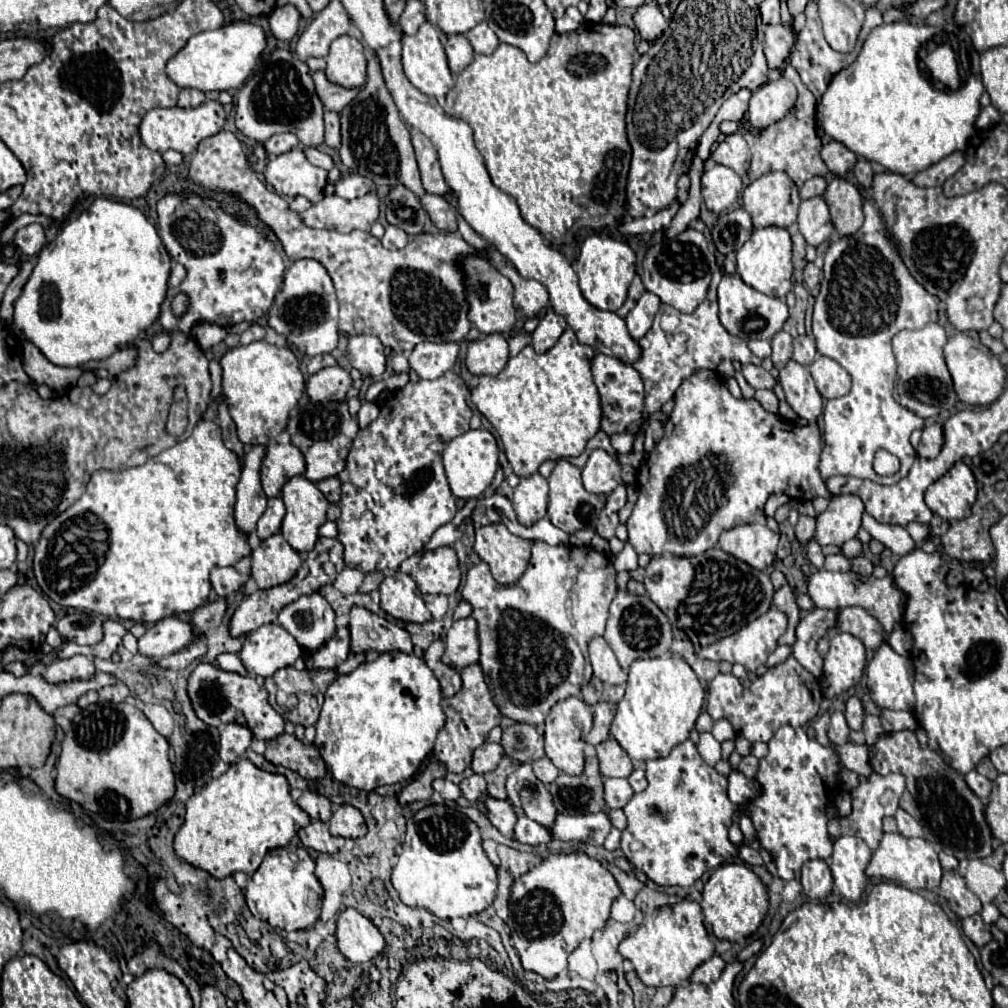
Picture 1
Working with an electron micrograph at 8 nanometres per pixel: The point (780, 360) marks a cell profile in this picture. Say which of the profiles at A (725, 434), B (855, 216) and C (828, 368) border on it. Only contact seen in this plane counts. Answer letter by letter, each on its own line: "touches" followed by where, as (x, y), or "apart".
A: apart
B: apart
C: apart

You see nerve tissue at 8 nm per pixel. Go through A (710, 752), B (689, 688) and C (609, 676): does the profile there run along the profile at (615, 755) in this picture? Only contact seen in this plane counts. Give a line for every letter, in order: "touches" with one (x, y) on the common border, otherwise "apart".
A: apart
B: touches (622, 748)
C: apart

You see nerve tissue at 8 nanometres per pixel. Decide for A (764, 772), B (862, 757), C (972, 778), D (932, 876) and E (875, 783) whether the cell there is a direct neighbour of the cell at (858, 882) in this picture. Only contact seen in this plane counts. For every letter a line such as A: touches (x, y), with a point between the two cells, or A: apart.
A: touches (832, 850)
B: apart
C: apart
D: touches (867, 866)
E: touches (858, 838)

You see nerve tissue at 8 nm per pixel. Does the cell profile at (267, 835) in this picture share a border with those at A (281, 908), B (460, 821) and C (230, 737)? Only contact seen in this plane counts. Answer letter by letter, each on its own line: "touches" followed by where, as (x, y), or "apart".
A: touches (264, 857)
B: apart
C: touches (235, 761)

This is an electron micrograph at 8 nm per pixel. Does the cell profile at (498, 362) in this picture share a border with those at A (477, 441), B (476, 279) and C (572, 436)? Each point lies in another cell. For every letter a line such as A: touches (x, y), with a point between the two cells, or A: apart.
A: apart
B: touches (495, 332)
C: touches (495, 374)

